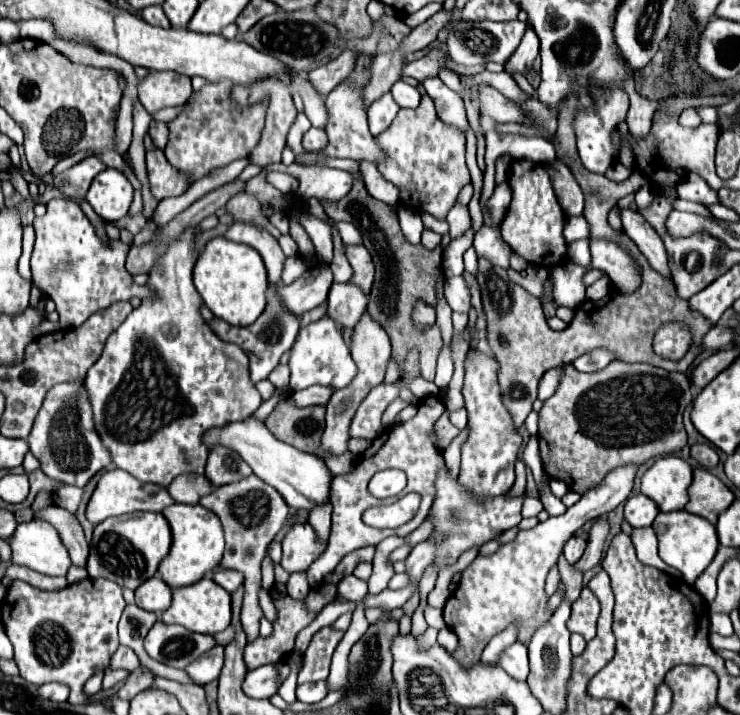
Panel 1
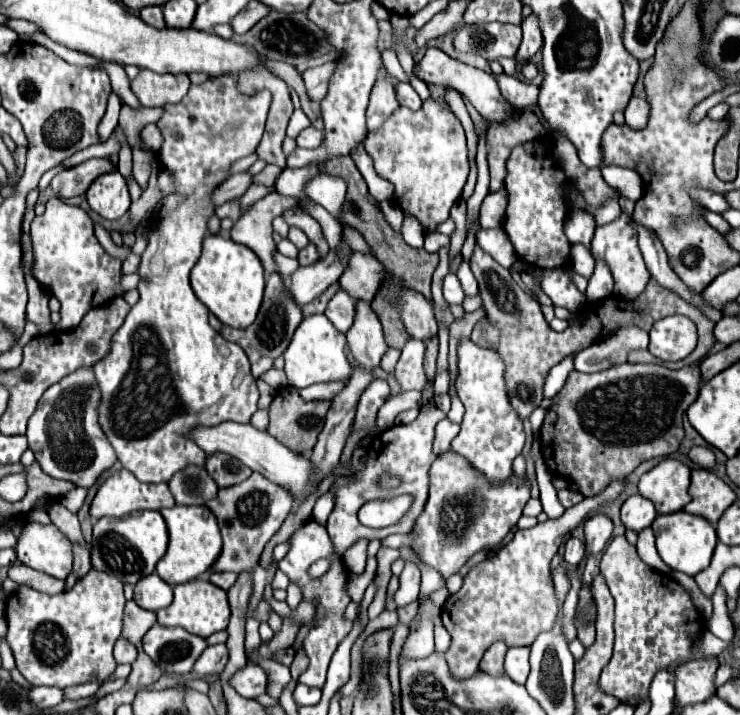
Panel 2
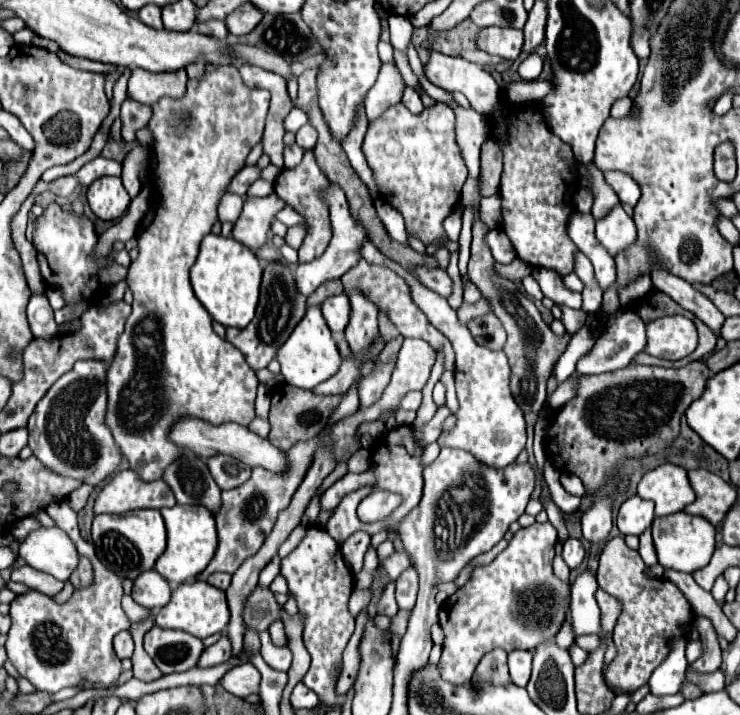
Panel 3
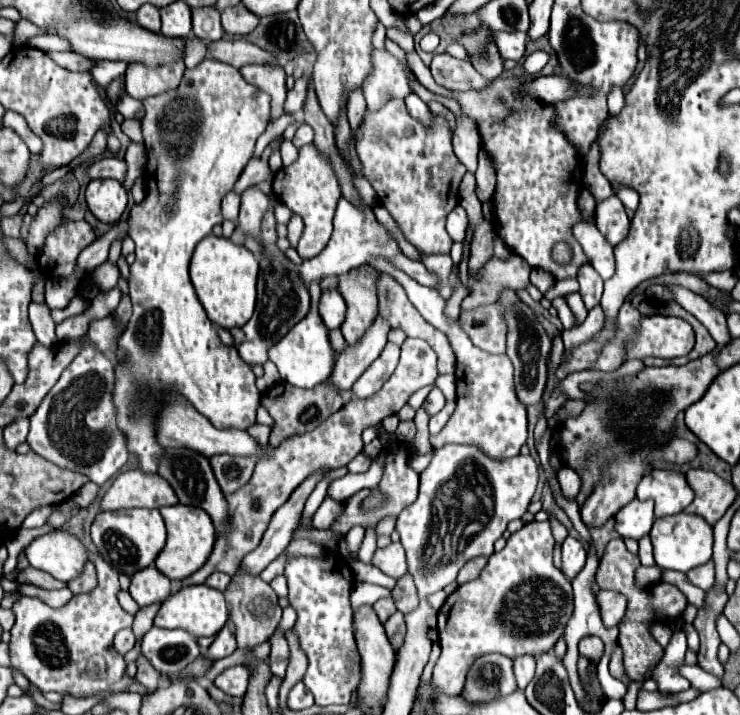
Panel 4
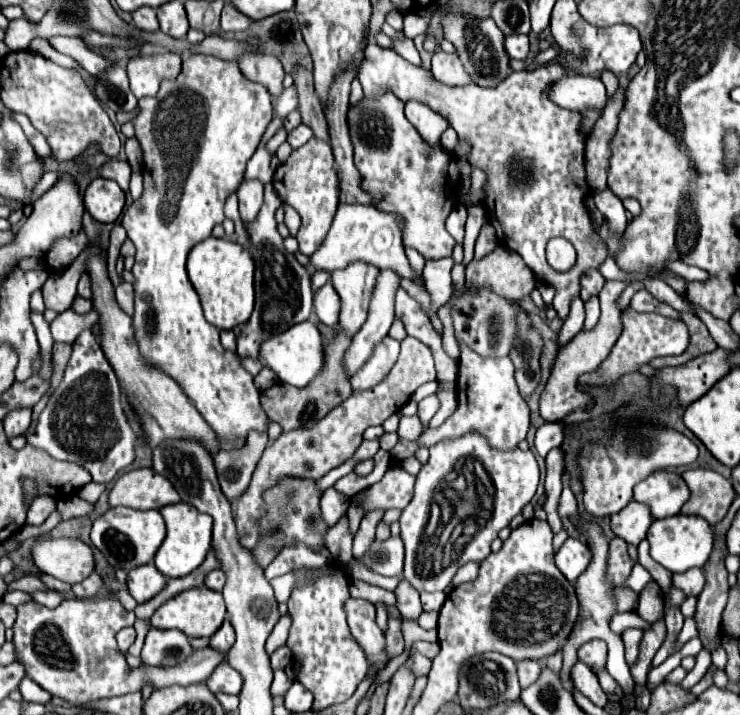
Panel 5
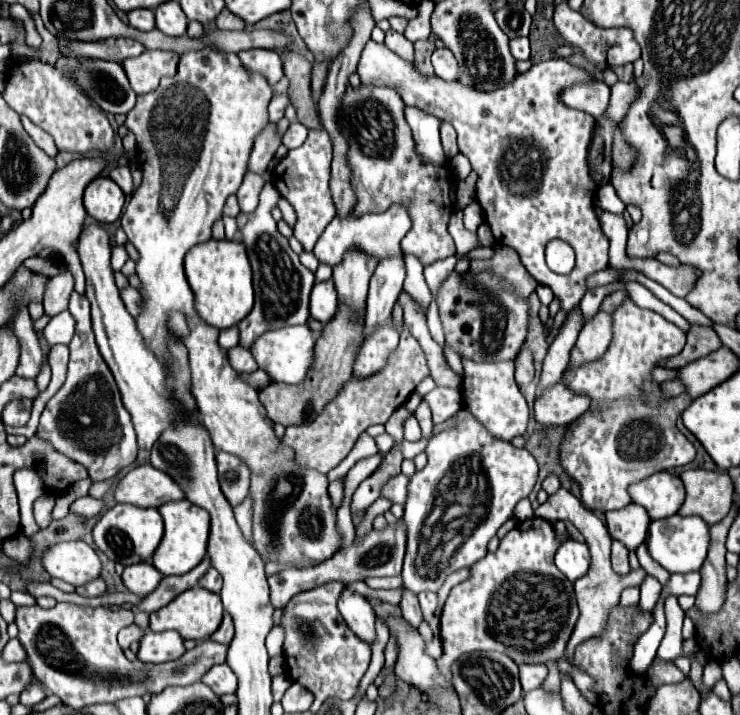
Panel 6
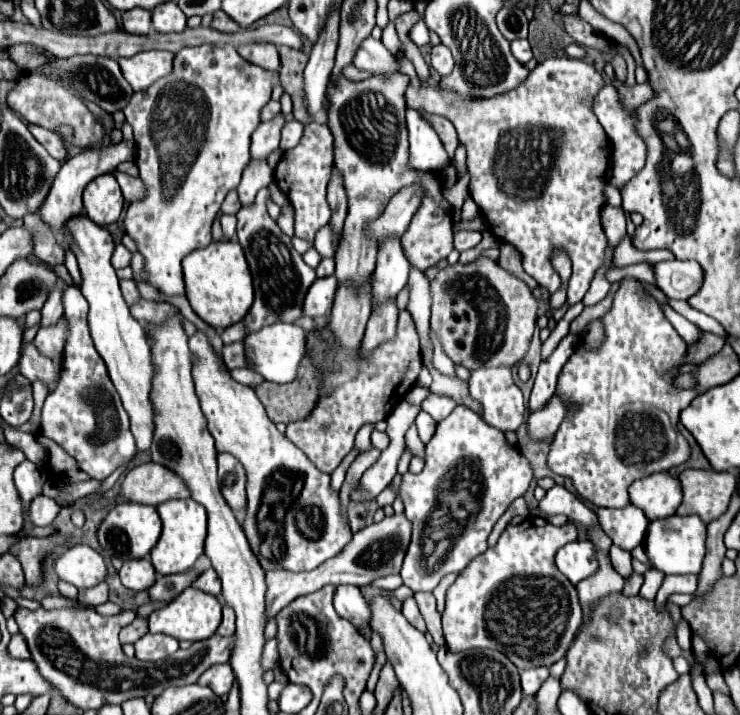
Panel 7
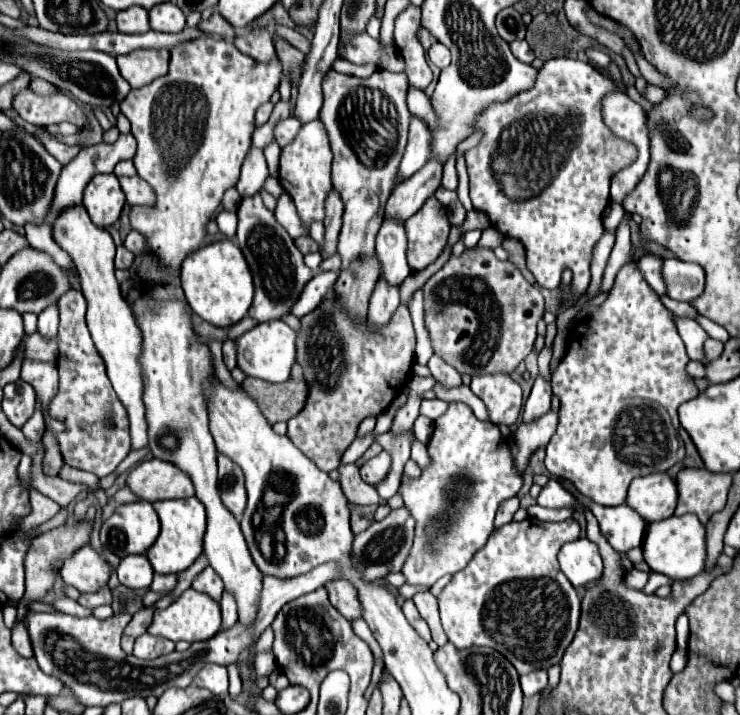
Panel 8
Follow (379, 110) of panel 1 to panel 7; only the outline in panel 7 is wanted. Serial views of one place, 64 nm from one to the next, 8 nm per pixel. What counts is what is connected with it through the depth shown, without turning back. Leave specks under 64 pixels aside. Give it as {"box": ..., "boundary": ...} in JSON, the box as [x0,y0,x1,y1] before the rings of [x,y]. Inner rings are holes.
{"box":[354,38,610,306],"boundary":[[[366,38],[366,42],[362,42],[360,50],[356,52],[354,66],[362,72],[370,72],[370,76],[382,76],[382,78],[400,72],[398,58],[380,40],[374,38]],[[548,58],[544,62],[540,62],[530,74],[528,78],[516,86],[514,90],[508,90],[500,96],[492,96],[492,98],[462,98],[460,94],[456,94],[454,90],[440,90],[440,86],[430,86],[428,82],[426,84],[408,84],[408,90],[406,90],[406,104],[410,108],[416,108],[416,110],[424,110],[428,114],[440,114],[444,118],[448,118],[456,130],[458,130],[458,140],[460,144],[466,148],[466,154],[468,154],[468,172],[472,176],[470,180],[470,196],[472,200],[478,204],[478,208],[482,210],[482,216],[486,218],[488,226],[490,226],[490,232],[500,240],[500,242],[508,242],[512,246],[516,246],[516,250],[522,254],[522,264],[524,264],[524,270],[540,284],[544,286],[548,292],[556,292],[560,290],[562,286],[562,280],[560,276],[556,274],[556,270],[550,266],[550,252],[552,248],[564,248],[572,260],[572,278],[568,282],[568,306],[574,306],[576,302],[580,302],[584,298],[584,294],[588,292],[588,286],[596,274],[598,268],[604,266],[604,250],[608,246],[608,240],[606,240],[606,234],[600,226],[600,208],[604,206],[604,186],[606,186],[606,180],[604,180],[604,174],[608,170],[608,162],[610,162],[610,140],[604,132],[604,128],[598,124],[594,112],[590,110],[590,98],[596,96],[596,92],[600,90],[600,86],[604,86],[604,80],[602,76],[594,70],[592,64],[586,64],[582,60],[574,60],[574,58]]]}

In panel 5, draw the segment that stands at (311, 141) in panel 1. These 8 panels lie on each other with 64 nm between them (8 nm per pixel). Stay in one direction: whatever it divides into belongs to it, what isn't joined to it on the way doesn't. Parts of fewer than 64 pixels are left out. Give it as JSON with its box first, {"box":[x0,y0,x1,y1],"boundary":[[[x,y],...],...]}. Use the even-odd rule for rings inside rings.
{"box":[288,124,312,148],"boundary":[[[300,124],[298,128],[294,128],[290,134],[288,134],[288,142],[292,148],[300,148],[302,144],[306,144],[310,138],[312,138],[312,130],[306,126],[306,124]]]}

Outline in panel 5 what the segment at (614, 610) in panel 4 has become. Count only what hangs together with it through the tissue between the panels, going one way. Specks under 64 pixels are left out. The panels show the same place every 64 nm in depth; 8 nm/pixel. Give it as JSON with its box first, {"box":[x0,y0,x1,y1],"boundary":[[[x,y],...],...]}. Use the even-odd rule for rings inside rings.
{"box":[614,588,636,614],"boundary":[[[618,588],[618,590],[614,590],[614,598],[616,598],[616,614],[634,610],[634,604],[636,604],[636,592],[634,590]]]}

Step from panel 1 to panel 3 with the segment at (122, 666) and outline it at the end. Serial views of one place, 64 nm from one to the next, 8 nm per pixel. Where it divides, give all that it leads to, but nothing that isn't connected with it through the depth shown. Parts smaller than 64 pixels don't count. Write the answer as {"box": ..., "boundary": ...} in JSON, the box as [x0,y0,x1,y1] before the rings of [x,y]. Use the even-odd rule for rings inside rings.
{"box":[114,630,134,660],"boundary":[[[128,630],[120,632],[120,634],[114,638],[114,650],[116,650],[116,656],[118,656],[120,660],[132,658],[132,654],[134,654],[134,642],[132,642],[132,636],[130,636]]]}

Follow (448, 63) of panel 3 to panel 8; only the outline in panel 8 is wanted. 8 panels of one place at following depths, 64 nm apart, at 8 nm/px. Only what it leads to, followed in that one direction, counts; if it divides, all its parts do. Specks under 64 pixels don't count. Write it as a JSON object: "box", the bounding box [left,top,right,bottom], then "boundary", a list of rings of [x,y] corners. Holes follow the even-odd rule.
{"box":[428,42,450,70],"boundary":[[[436,42],[436,44],[430,46],[428,58],[430,58],[432,64],[438,66],[440,70],[444,70],[444,68],[450,66],[450,50],[448,50],[444,44],[440,44],[440,42]]]}

